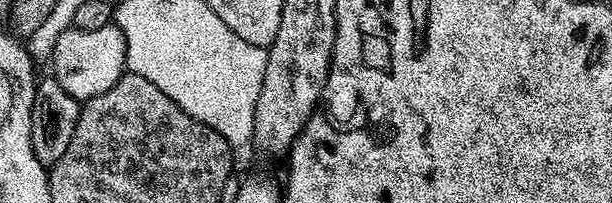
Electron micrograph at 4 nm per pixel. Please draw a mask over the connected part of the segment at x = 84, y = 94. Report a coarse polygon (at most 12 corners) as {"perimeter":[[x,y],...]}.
{"perimeter":[[71,26],[49,60],[74,99],[113,89],[125,74],[121,29]]}

